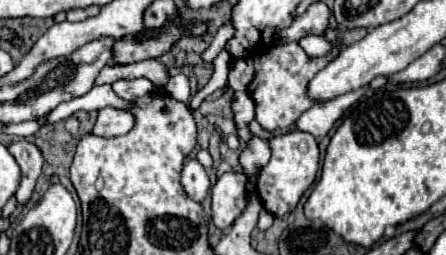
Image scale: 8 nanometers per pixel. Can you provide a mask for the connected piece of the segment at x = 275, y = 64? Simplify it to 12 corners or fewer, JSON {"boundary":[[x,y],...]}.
{"boundary":[[340,29],[332,51],[308,57],[298,43],[260,51],[248,93],[256,121],[290,127],[316,101],[310,79],[338,55]]}

